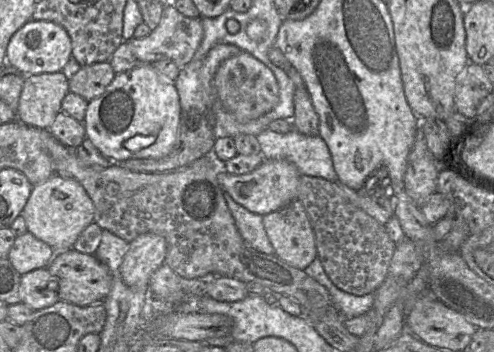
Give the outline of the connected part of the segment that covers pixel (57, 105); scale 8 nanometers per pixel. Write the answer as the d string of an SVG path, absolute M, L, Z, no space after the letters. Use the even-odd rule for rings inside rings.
M62 71L25 75L17 119L29 126L49 129L62 111L62 101L68 92L69 80Z

